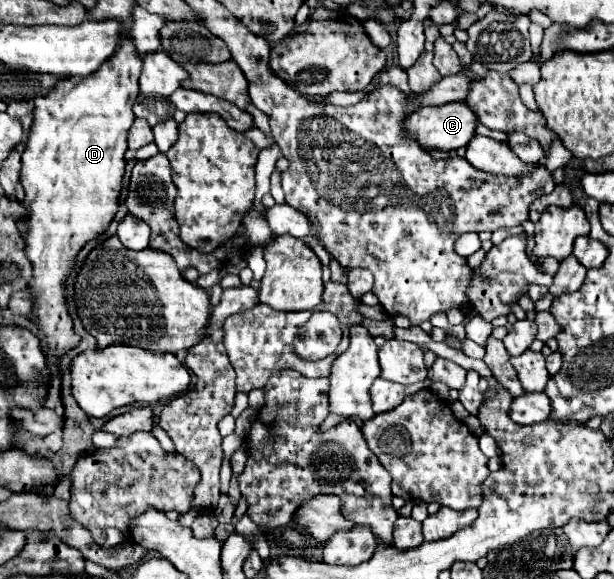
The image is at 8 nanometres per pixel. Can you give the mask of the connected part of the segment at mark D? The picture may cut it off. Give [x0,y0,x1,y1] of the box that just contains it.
[18,41,142,359]

